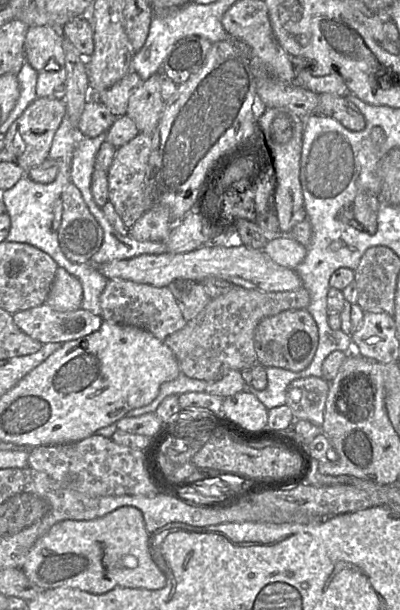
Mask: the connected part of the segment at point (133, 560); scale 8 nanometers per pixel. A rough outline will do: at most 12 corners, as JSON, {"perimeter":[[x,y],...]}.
{"perimeter":[[131,506],[56,523],[22,570],[41,589],[158,590]]}

